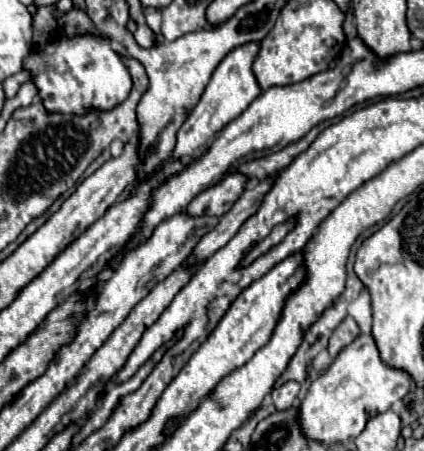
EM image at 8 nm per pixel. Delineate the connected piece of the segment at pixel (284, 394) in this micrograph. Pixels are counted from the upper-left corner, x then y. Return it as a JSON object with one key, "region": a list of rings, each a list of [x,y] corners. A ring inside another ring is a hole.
{"region":[[[287,381],[285,385],[277,387],[271,391],[271,397],[273,397],[273,403],[277,407],[277,411],[285,411],[293,405],[293,401],[299,397],[301,393],[301,385],[297,381]]]}

